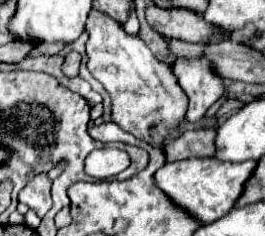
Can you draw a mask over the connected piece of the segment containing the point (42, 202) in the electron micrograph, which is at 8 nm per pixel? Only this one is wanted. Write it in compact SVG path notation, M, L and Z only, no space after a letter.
M46 174L34 176L28 186L20 192L20 202L26 204L30 210L34 210L40 218L52 208L52 198L50 198L50 186L52 180Z

